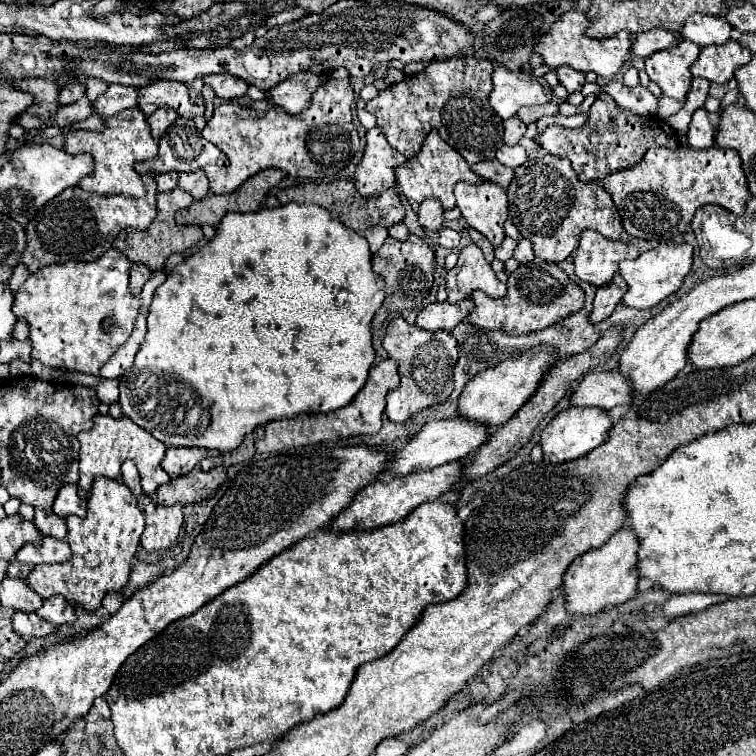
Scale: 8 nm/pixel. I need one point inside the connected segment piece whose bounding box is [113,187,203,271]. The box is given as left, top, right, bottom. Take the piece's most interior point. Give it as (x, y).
(164, 237)

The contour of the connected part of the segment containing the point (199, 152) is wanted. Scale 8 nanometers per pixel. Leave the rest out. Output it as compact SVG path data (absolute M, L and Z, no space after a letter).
M177 117L175 123L161 135L159 153L151 163L151 173L193 173L205 169L209 163L227 165L227 157L215 145L201 137L193 121Z

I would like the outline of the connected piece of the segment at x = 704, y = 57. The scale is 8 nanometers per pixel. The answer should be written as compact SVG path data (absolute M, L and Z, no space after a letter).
M729 39L723 45L703 47L697 61L691 65L693 77L703 77L709 83L727 83L733 73L745 65L753 55L737 41Z

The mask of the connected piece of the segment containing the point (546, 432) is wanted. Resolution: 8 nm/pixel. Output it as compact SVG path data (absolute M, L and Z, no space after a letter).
M569 407L569 409L561 411L543 429L543 435L541 435L541 447L545 453L545 461L563 463L563 461L573 461L573 459L587 455L589 451L593 451L595 447L605 443L611 427L613 427L611 417L607 415L605 409L599 409L599 407L597 409L595 407Z

